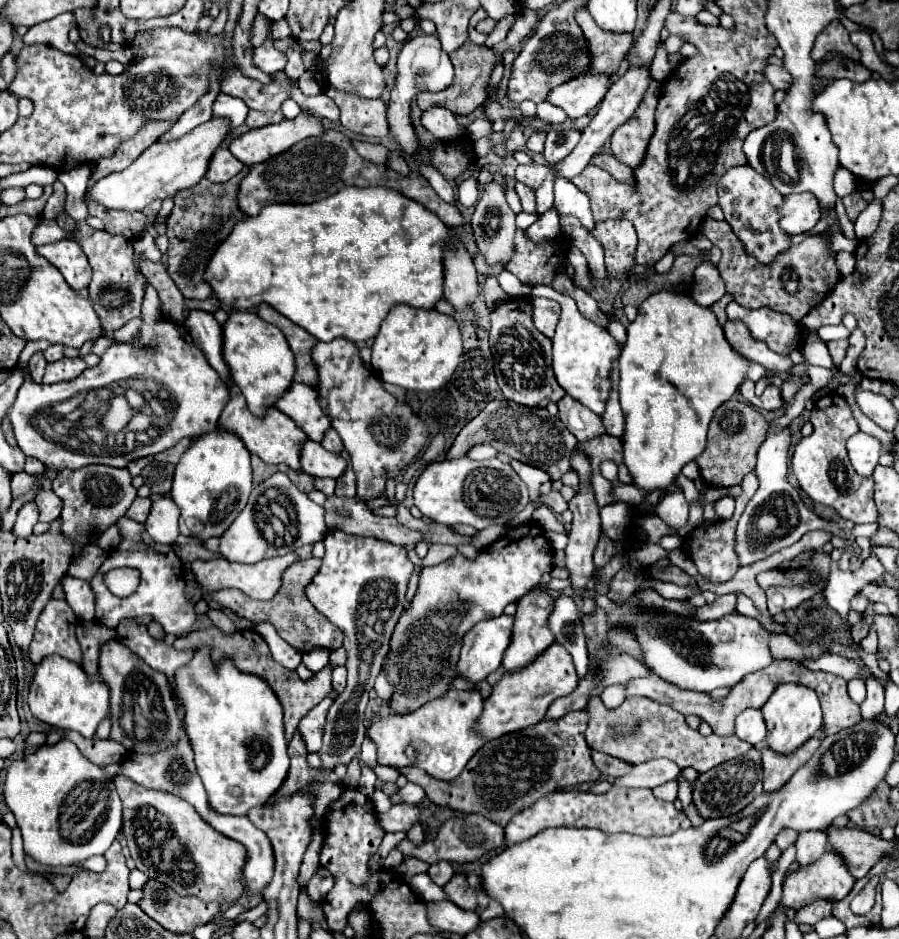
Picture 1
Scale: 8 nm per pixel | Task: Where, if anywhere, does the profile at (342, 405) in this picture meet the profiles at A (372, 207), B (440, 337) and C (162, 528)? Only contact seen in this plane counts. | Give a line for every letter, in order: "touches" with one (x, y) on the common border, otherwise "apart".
A: touches (340, 337)
B: touches (377, 375)
C: apart

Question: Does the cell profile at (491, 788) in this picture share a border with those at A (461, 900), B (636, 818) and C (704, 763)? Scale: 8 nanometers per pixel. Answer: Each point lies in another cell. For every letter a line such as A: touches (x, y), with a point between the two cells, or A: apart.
A: apart
B: touches (535, 801)
C: touches (585, 729)

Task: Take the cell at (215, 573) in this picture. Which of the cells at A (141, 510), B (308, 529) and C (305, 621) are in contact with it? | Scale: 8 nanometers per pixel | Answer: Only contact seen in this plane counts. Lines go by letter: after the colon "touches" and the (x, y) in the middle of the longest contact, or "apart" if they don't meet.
A: apart
B: touches (258, 560)
C: touches (272, 596)

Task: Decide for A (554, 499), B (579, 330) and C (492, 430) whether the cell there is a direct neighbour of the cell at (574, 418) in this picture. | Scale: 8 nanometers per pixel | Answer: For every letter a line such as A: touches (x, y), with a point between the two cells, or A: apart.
A: apart
B: touches (583, 404)
C: touches (567, 429)

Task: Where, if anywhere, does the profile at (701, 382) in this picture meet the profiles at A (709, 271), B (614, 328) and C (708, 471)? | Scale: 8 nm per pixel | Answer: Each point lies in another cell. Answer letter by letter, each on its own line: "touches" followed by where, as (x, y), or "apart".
A: touches (696, 302)
B: touches (626, 338)
C: touches (709, 425)

